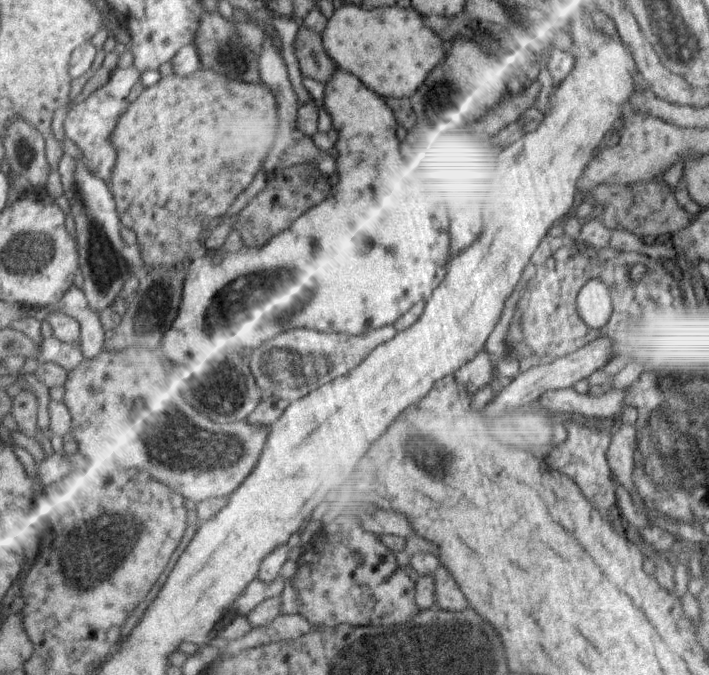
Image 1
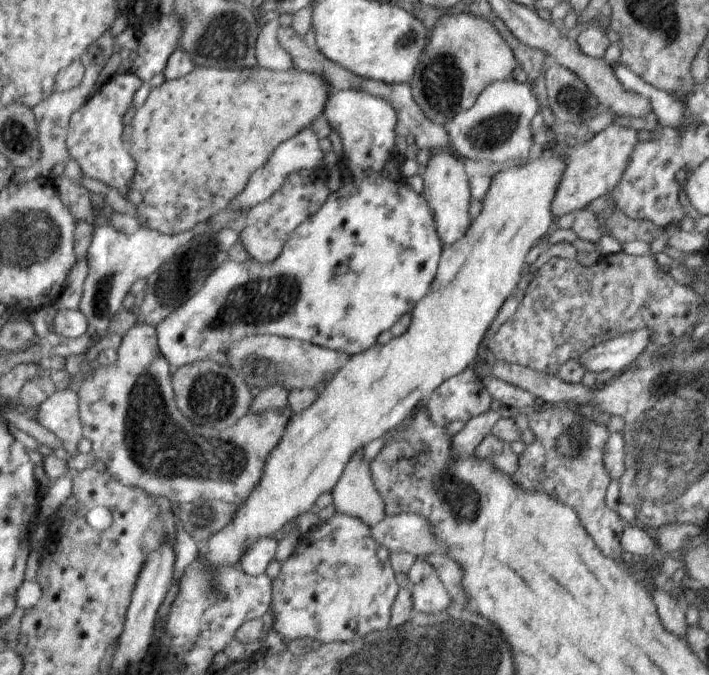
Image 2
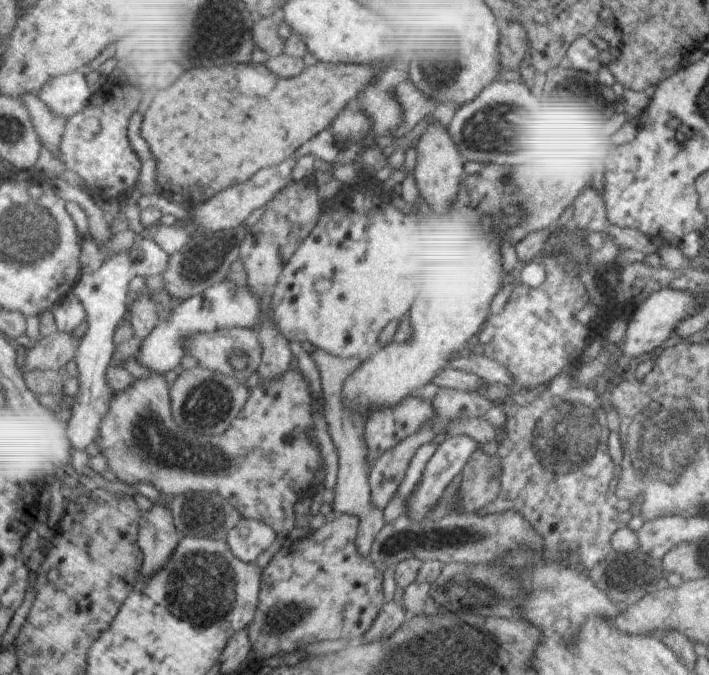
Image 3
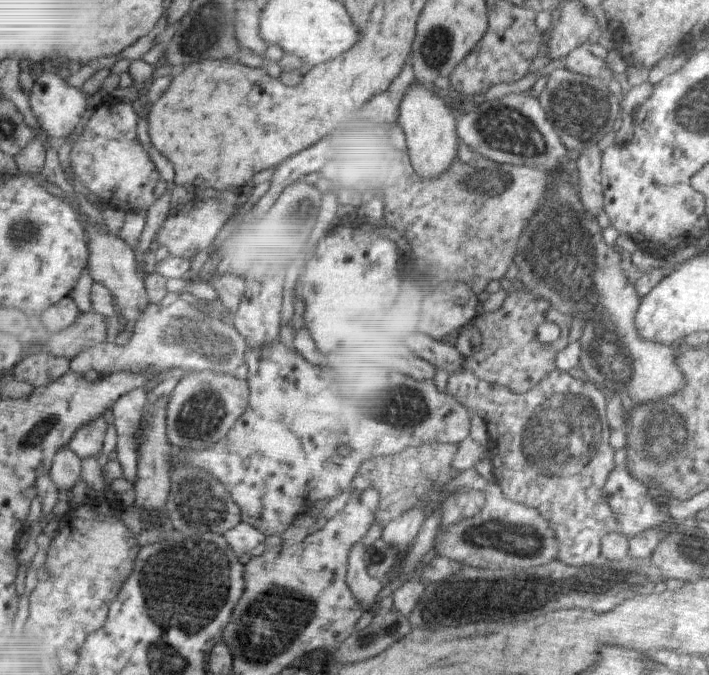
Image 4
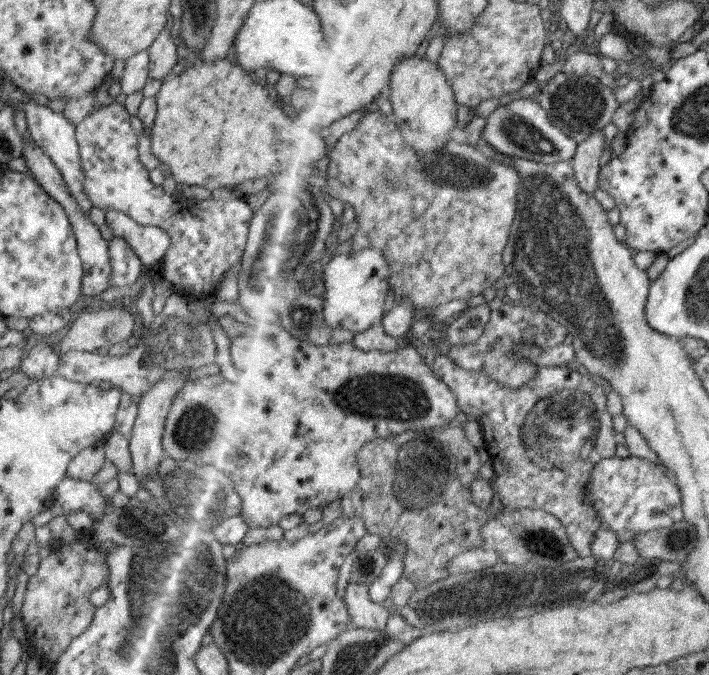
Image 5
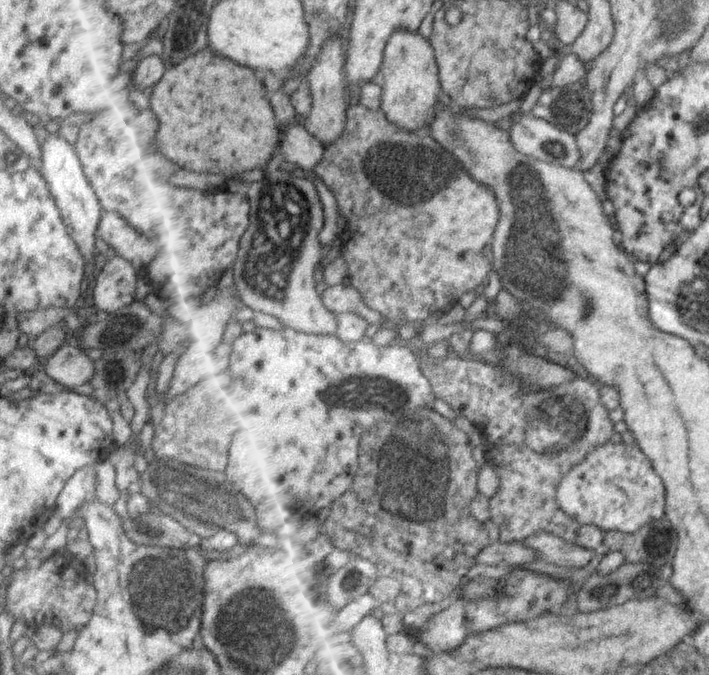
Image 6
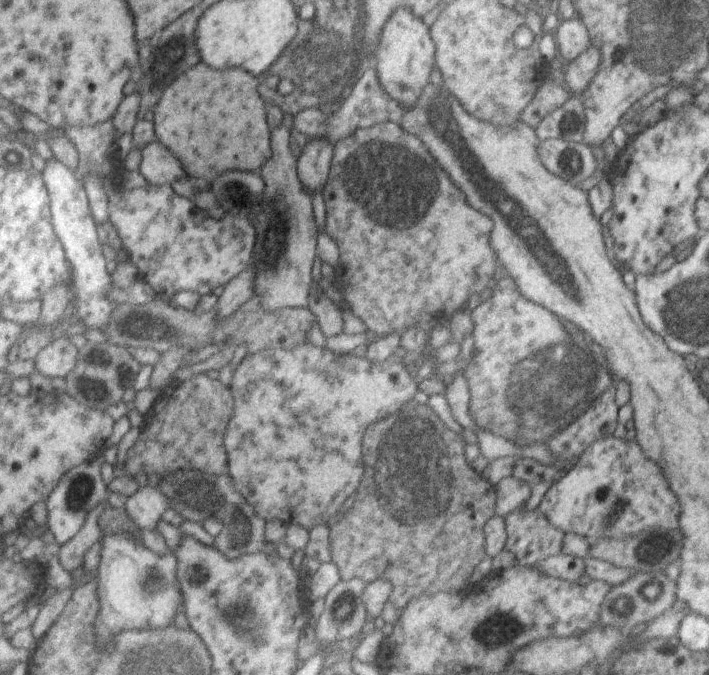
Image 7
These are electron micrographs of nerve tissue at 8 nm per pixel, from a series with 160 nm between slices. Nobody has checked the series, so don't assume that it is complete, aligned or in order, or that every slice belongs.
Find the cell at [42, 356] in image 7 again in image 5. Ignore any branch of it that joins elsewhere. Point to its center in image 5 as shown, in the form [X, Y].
[174, 340]

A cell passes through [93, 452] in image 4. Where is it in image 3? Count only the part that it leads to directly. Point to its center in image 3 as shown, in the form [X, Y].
[106, 294]

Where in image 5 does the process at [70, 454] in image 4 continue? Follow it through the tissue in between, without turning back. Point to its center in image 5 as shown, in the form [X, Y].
[73, 495]

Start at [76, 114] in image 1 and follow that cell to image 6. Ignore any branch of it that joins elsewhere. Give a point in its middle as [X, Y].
[205, 229]

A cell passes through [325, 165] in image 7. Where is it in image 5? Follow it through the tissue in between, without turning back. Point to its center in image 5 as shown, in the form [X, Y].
[336, 17]

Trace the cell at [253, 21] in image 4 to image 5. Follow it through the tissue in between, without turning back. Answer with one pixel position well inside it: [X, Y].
[235, 1]

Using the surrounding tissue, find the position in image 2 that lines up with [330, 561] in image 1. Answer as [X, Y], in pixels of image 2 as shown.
[325, 566]

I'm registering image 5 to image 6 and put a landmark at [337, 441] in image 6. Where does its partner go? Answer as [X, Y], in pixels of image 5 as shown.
[342, 443]

